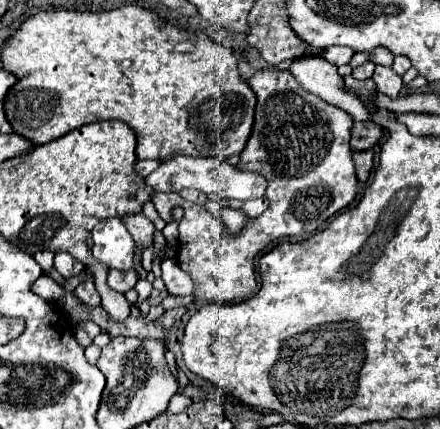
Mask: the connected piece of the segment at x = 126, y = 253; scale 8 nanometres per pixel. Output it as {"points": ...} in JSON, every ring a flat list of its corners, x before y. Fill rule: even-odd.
{"points":[[109,218,93,228,93,256,109,268,133,268,135,242,123,220]]}

